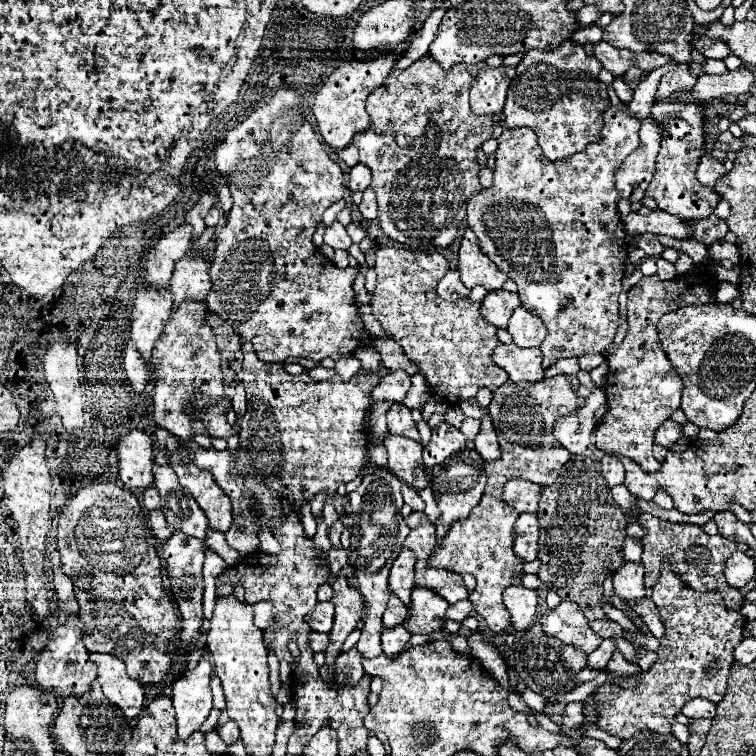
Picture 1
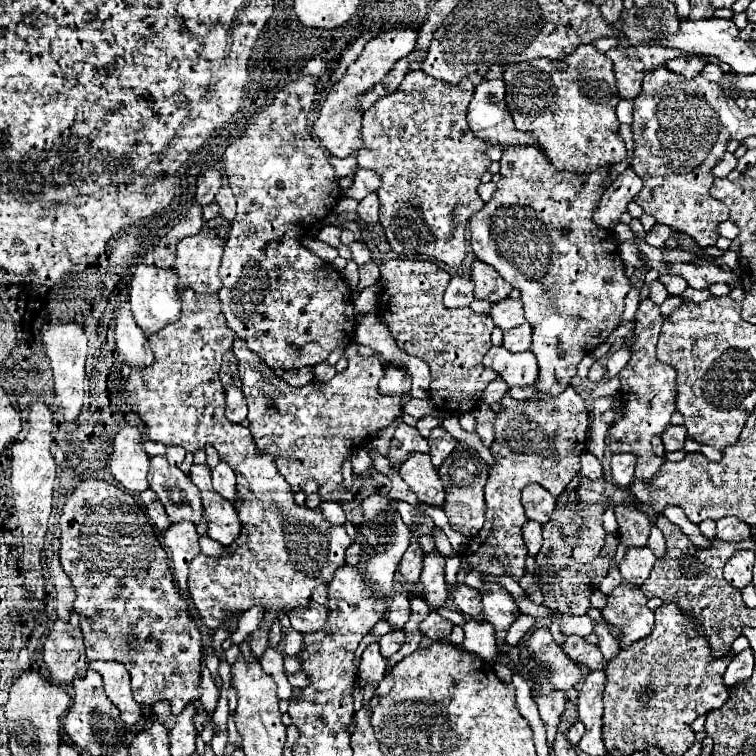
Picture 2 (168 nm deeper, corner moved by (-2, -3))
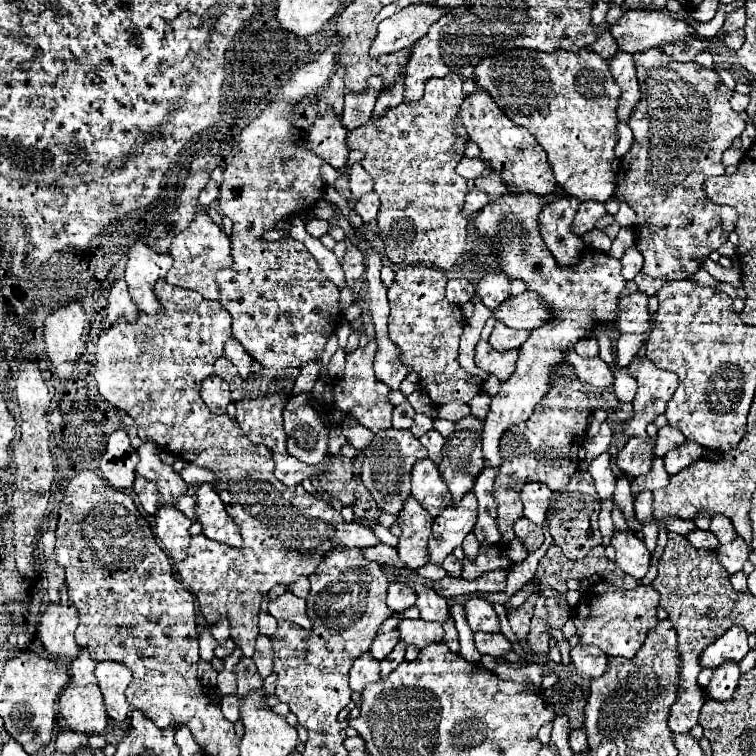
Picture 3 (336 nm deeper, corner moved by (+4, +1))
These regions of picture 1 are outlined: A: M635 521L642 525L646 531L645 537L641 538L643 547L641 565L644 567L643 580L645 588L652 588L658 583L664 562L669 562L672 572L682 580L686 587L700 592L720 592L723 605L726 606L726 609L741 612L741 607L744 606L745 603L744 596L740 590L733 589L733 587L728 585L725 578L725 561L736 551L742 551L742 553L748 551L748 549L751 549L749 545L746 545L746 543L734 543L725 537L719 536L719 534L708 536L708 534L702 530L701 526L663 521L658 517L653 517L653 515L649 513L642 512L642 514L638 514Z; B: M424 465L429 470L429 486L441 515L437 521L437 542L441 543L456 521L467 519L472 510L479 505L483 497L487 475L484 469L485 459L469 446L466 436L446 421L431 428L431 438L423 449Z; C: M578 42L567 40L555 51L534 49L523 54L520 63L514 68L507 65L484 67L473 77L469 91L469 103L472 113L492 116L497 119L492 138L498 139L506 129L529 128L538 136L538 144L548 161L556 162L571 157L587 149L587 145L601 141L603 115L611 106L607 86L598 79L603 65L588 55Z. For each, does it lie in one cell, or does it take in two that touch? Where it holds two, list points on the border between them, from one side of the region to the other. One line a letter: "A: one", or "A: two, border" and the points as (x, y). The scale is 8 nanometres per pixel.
A: one
B: two, border (469, 446), (452, 453), (440, 463), (428, 469)
C: two, border (515, 68), (513, 77), (507, 86), (501, 116), (497, 120)

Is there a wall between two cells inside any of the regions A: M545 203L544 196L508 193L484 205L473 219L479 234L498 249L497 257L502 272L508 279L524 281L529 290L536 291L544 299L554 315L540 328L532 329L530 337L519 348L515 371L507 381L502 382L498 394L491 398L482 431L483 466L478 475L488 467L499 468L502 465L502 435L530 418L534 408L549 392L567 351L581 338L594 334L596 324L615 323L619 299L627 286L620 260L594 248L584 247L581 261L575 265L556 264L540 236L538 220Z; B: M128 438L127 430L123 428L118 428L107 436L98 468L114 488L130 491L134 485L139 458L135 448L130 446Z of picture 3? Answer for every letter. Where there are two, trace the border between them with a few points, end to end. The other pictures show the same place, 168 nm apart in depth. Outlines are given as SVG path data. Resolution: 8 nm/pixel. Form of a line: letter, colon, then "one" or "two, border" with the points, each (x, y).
A: one
B: one

